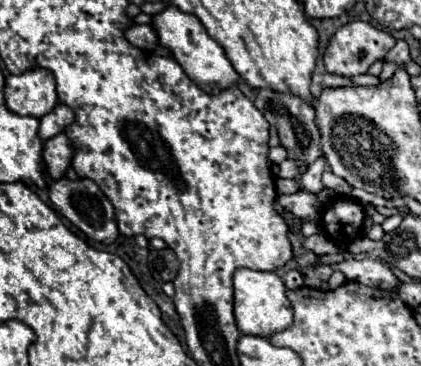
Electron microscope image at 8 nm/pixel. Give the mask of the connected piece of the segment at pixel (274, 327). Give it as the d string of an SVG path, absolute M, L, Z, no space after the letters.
M237 268L233 274L233 284L235 284L235 318L243 334L267 338L269 334L281 332L291 326L293 308L291 302L287 300L285 284L275 272Z

